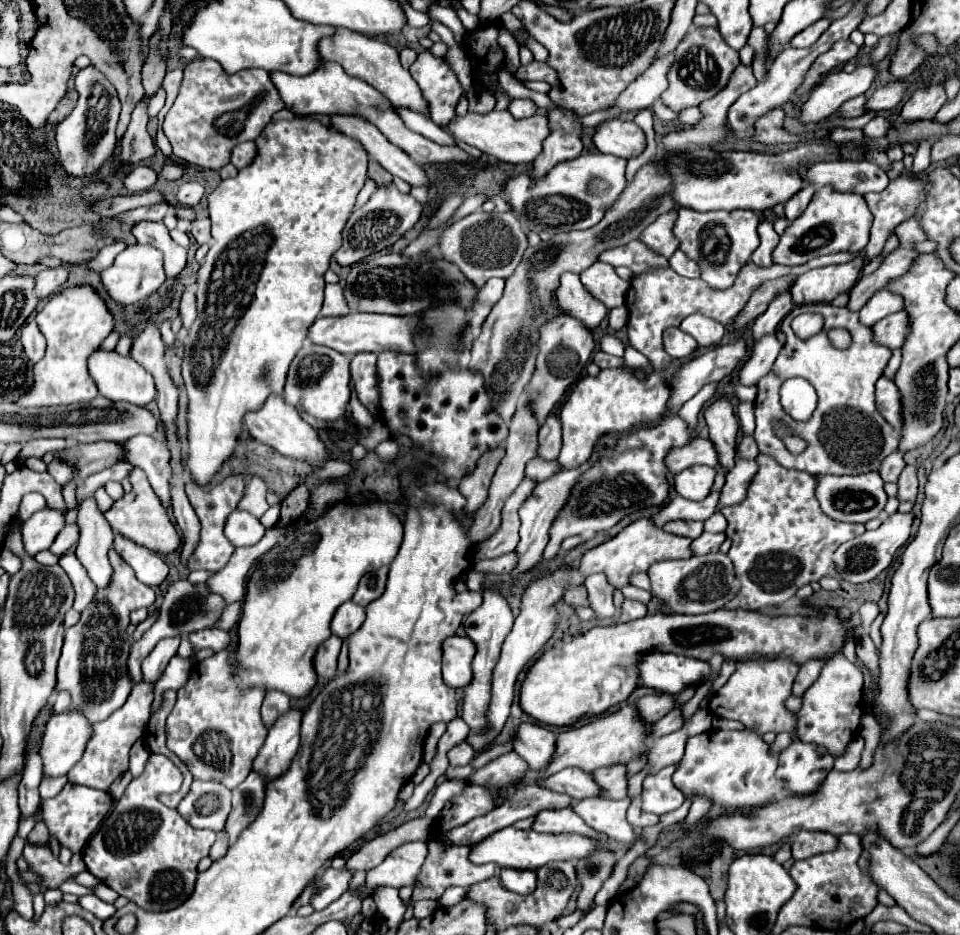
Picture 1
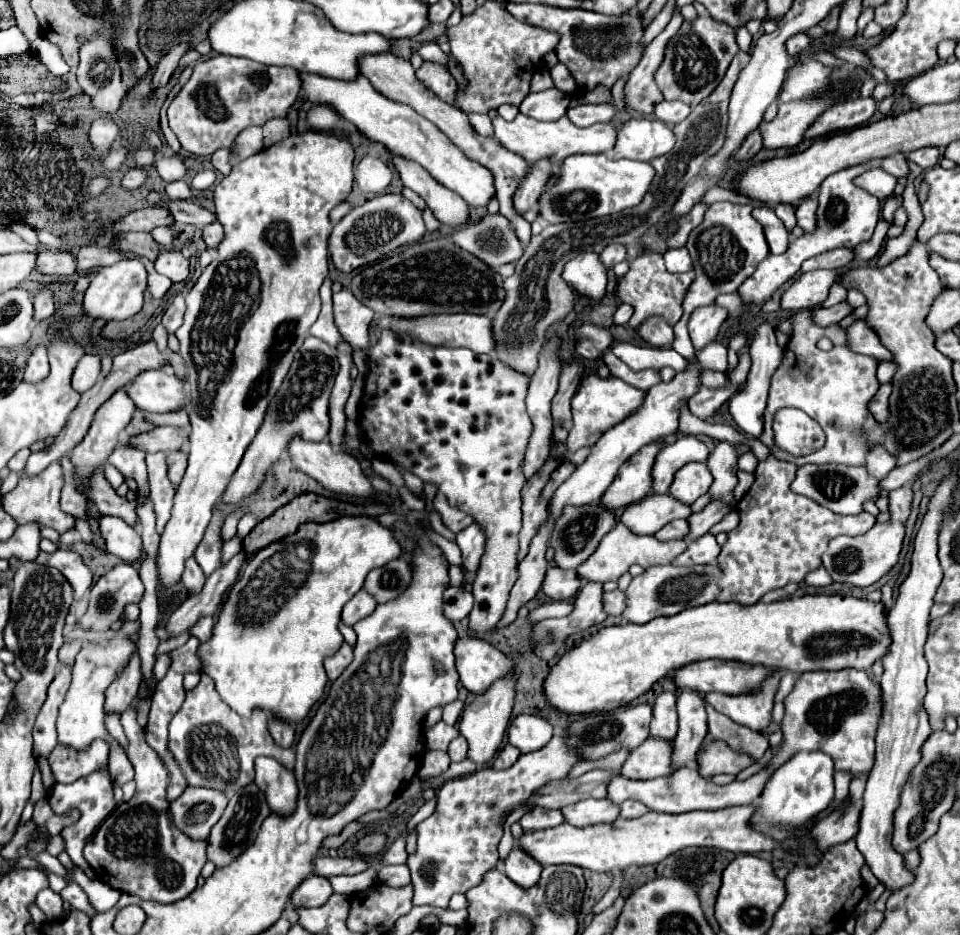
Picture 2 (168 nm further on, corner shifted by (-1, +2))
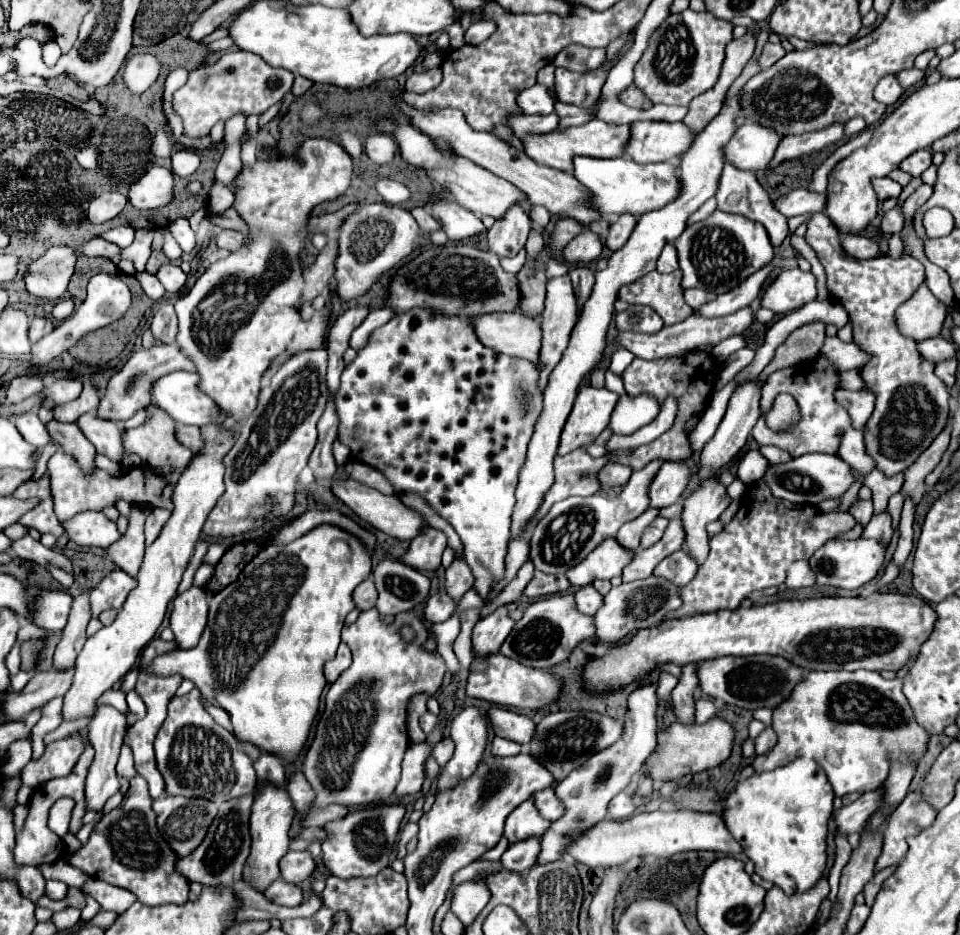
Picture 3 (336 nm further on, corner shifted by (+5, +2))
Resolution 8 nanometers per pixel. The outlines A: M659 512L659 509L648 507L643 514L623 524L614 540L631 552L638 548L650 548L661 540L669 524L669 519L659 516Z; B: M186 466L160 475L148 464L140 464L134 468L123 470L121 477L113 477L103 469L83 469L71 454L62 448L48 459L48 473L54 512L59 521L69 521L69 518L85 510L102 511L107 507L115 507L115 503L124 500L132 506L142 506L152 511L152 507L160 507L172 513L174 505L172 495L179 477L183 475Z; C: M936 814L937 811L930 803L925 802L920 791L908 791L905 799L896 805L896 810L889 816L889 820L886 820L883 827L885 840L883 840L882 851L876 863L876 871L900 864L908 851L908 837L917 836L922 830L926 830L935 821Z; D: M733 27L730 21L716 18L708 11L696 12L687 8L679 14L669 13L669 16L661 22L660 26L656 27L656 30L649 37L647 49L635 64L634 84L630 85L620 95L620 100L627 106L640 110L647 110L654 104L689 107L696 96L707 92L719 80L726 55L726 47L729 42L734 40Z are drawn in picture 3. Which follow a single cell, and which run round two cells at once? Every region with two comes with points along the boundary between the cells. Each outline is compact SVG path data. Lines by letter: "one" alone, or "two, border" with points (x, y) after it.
A: two, border (658, 515), (643, 530), (639, 538), (640, 547)
B: one
C: one
D: two, border (634, 84), (644, 95), (653, 105)

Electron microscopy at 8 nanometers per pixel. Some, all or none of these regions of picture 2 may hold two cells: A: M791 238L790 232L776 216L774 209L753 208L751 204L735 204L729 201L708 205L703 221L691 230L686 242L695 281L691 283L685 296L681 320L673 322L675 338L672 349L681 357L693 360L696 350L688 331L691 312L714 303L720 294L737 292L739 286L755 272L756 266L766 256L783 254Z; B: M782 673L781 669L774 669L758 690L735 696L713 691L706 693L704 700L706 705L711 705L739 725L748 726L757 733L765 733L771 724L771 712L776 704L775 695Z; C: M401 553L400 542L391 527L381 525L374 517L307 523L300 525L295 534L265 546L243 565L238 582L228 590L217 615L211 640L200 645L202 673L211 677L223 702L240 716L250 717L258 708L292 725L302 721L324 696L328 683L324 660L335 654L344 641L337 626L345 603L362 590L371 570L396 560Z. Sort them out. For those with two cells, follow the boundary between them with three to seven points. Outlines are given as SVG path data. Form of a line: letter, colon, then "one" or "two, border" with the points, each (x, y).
A: two, border (754, 208), (751, 211), (751, 215), (762, 227), (770, 253)
B: one
C: one

